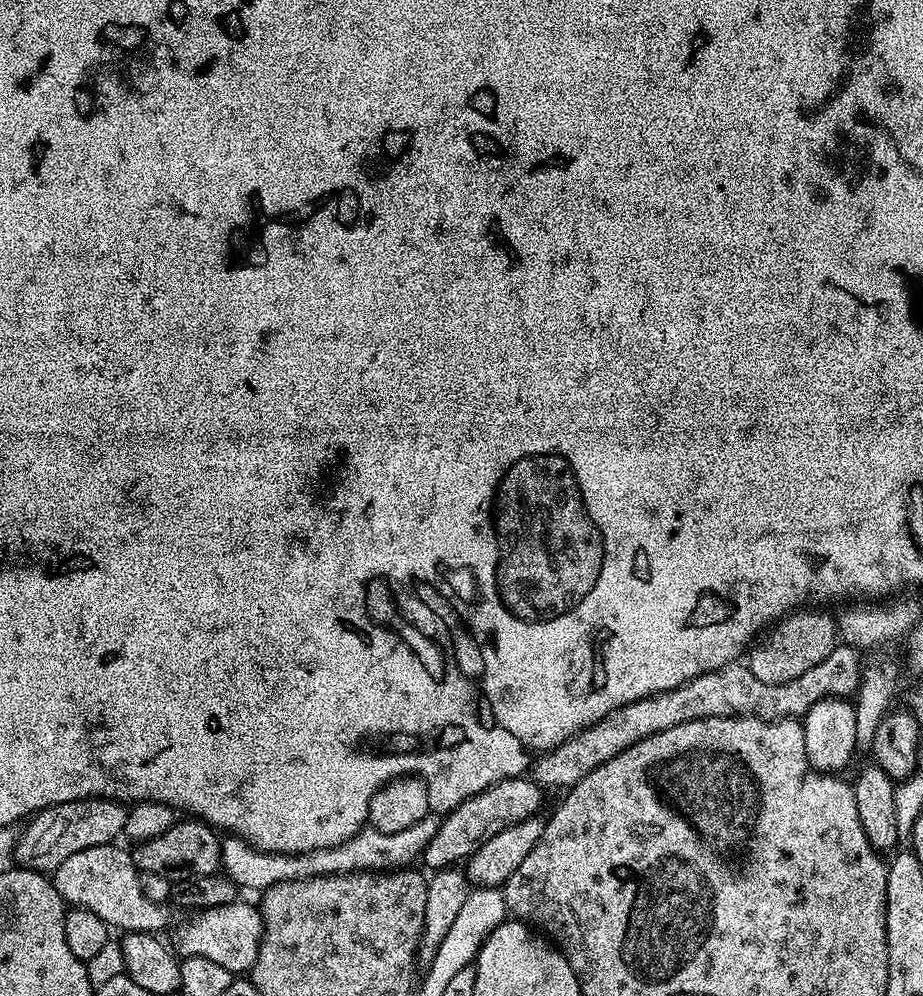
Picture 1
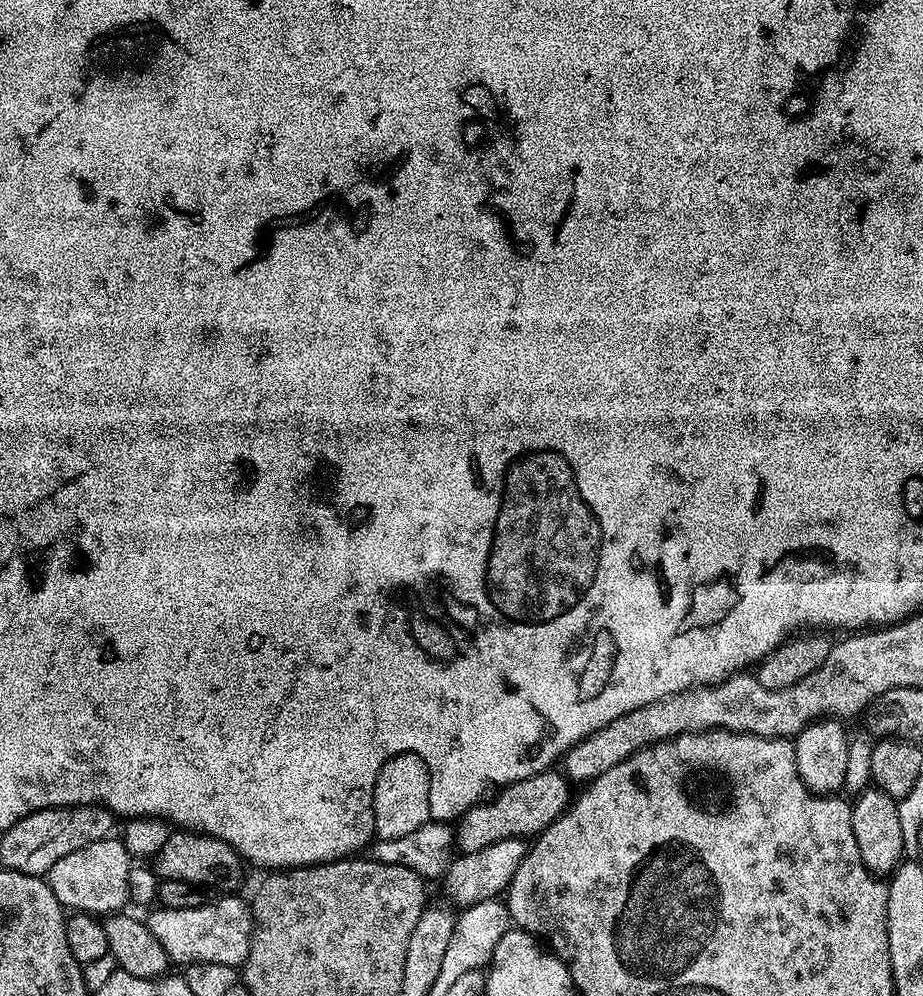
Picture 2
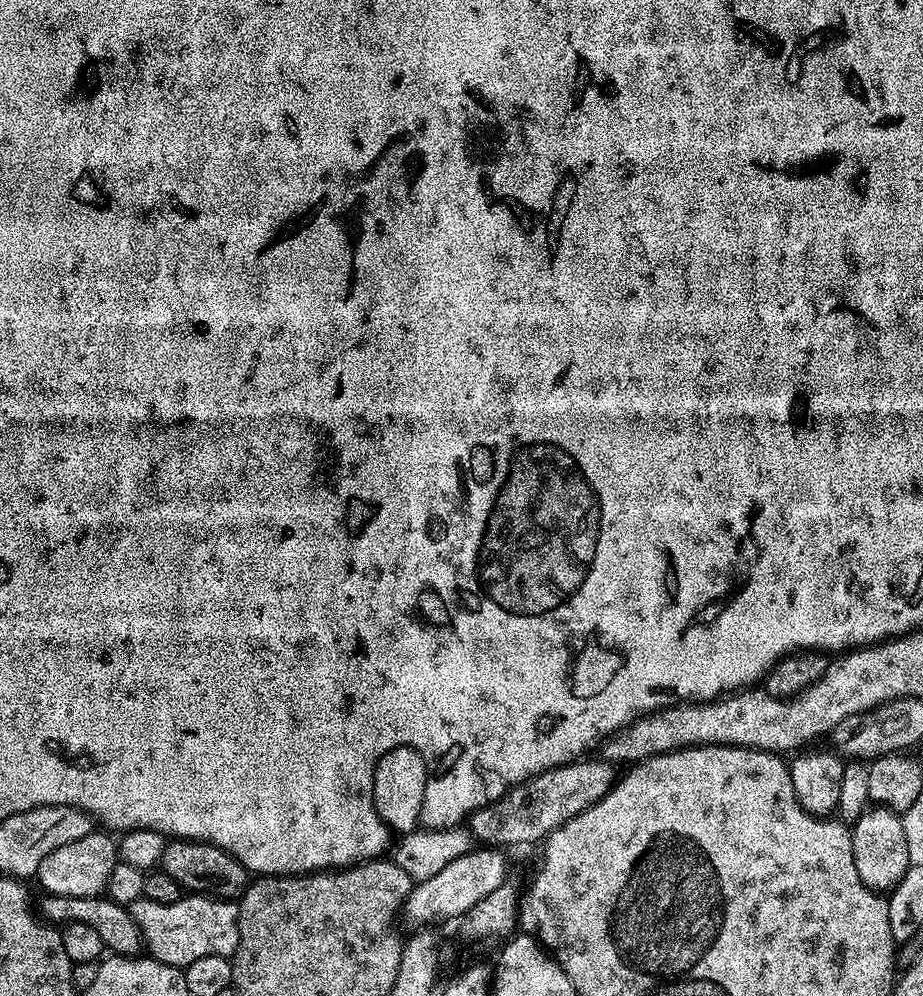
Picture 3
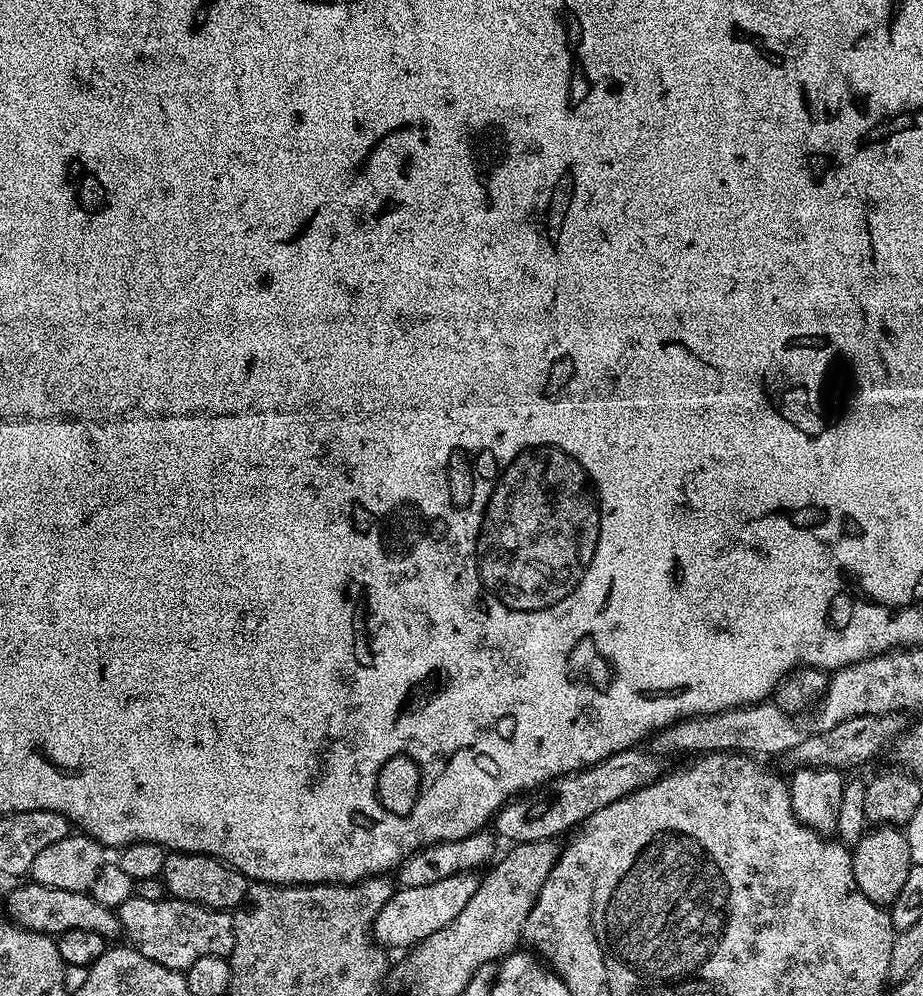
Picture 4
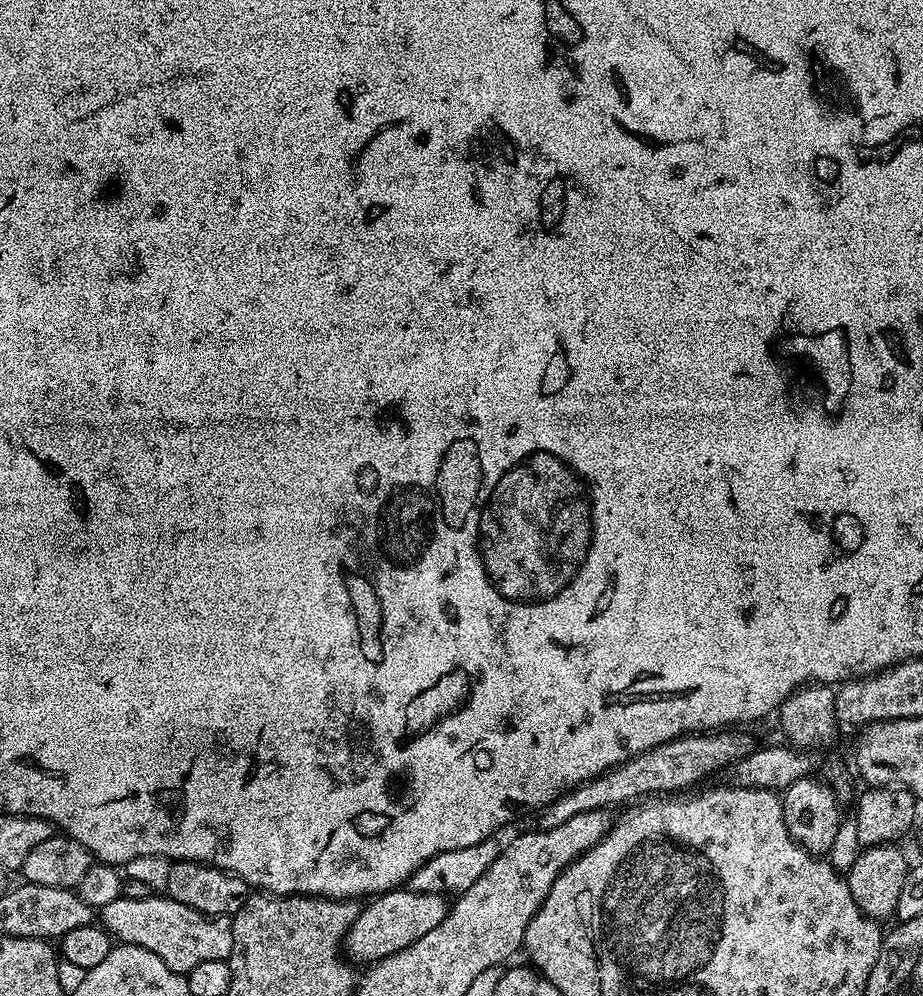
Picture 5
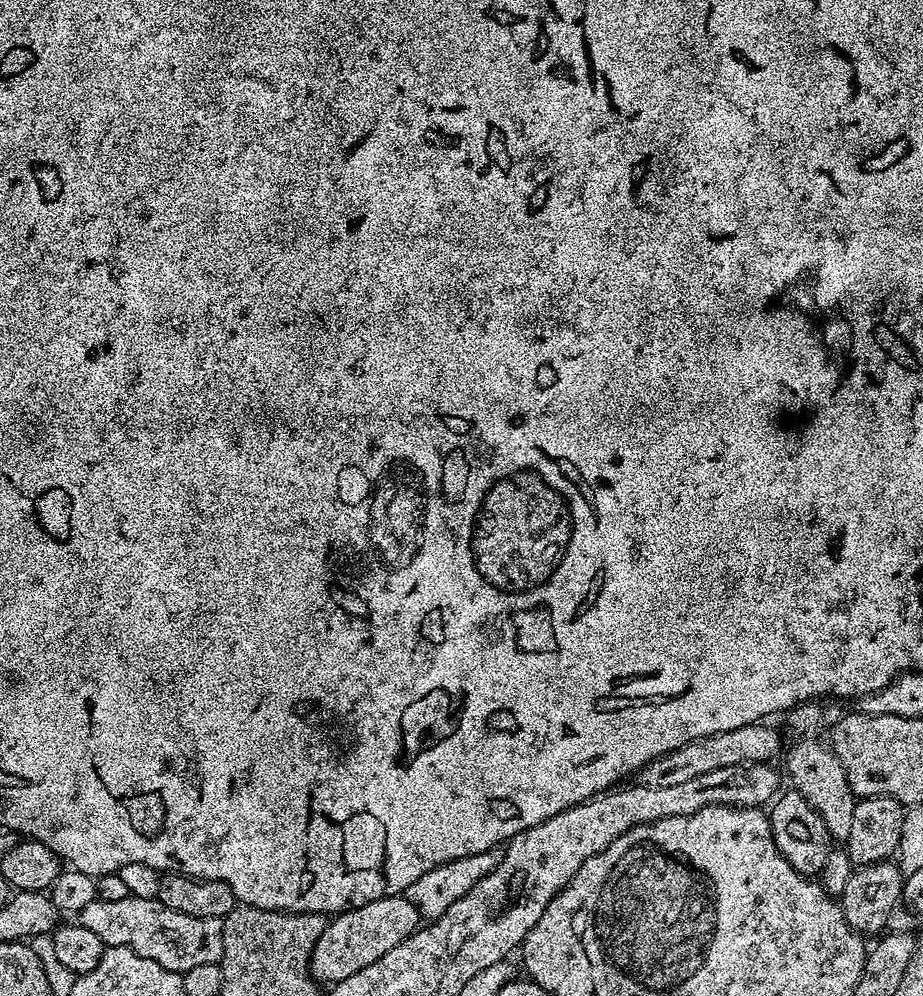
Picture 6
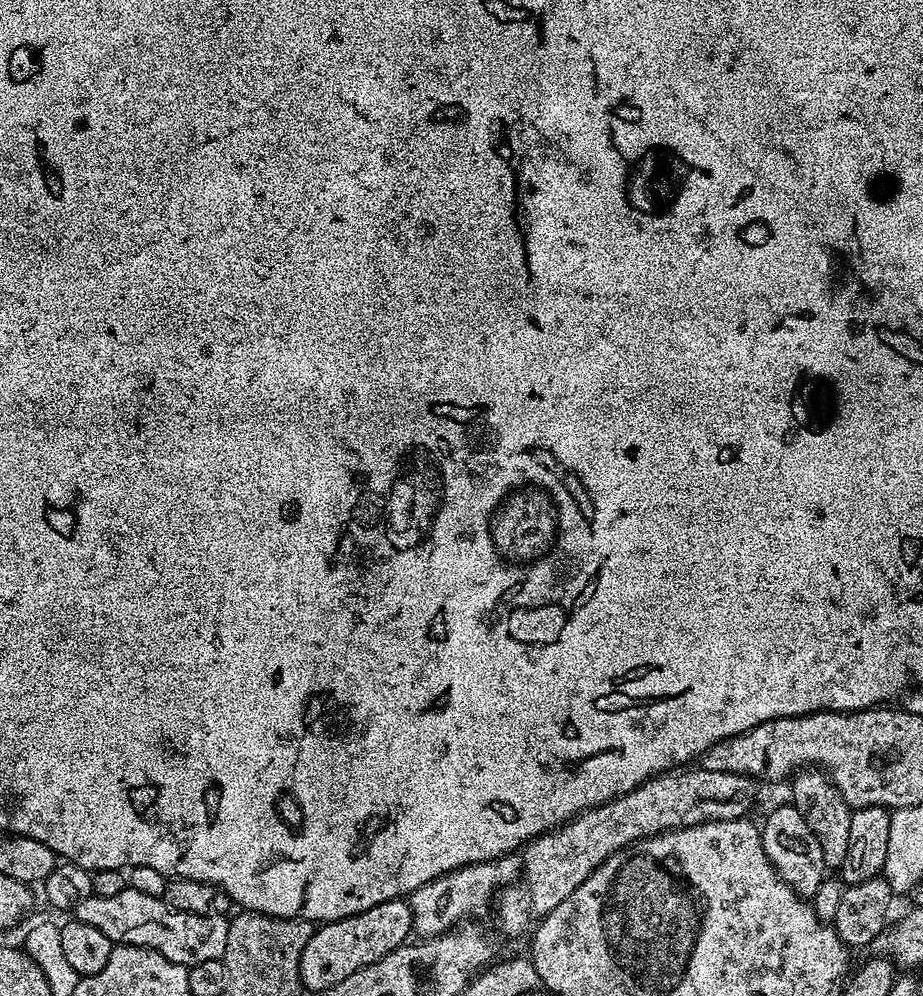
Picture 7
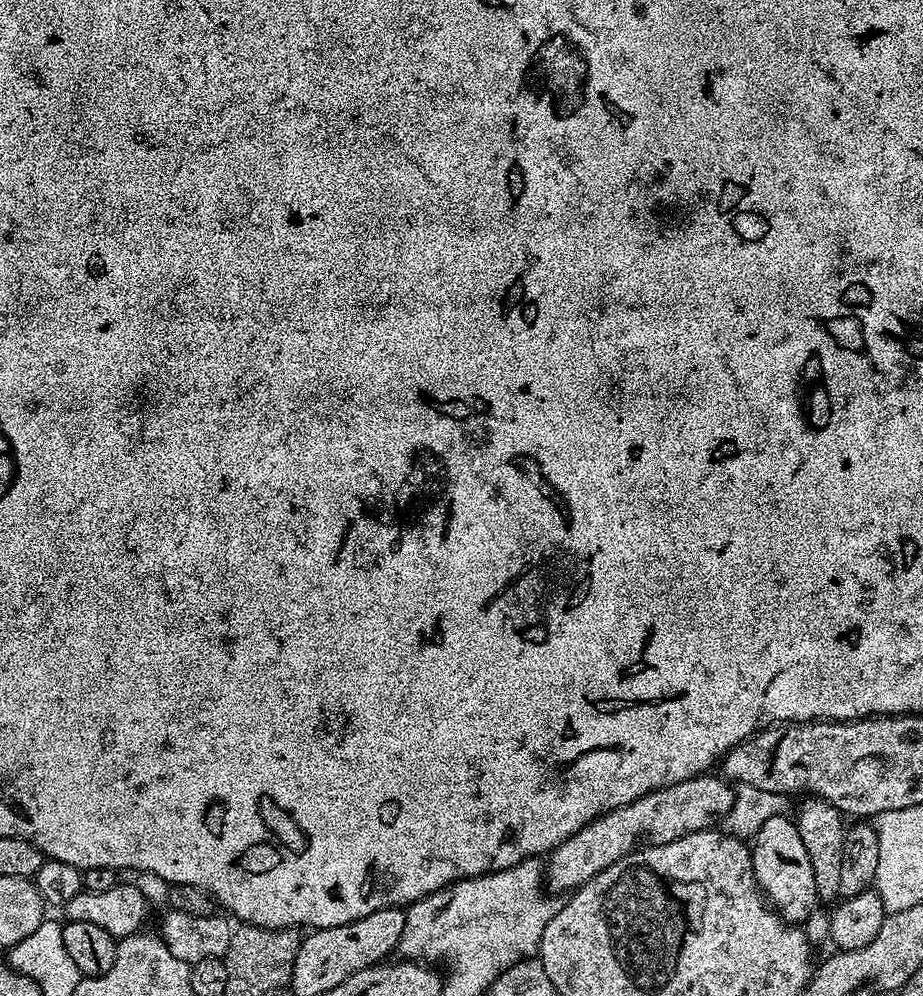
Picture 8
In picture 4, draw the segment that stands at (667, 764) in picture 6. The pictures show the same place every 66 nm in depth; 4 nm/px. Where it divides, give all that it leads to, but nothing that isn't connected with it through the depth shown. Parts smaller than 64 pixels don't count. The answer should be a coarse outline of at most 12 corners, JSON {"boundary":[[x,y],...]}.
{"boundary":[[628,748],[521,795],[494,817],[513,845],[556,840],[665,775]]}

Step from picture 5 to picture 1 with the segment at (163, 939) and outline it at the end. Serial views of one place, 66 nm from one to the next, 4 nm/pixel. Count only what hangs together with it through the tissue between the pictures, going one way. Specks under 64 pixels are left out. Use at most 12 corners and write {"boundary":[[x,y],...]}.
{"boundary":[[255,903],[177,923],[177,957],[251,973],[264,933]]}

